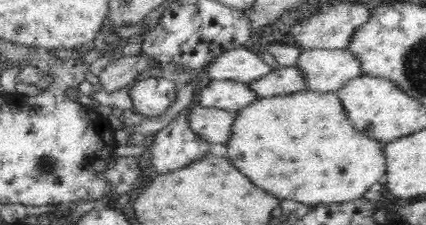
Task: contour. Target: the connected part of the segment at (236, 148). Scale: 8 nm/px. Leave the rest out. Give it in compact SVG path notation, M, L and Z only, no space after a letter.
M311 89L290 95L261 97L239 110L233 139L226 144L228 158L259 188L265 188L283 200L291 198L303 202L305 207L349 203L364 198L365 192L387 175L385 146L386 143L355 128L336 92L320 93Z

